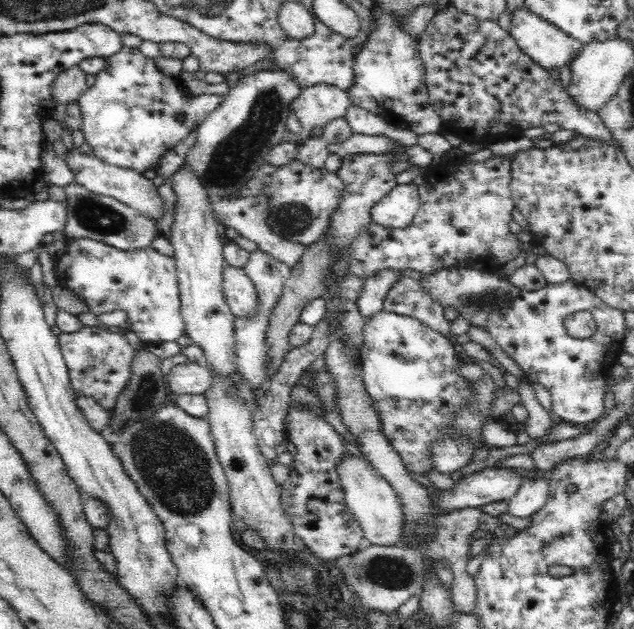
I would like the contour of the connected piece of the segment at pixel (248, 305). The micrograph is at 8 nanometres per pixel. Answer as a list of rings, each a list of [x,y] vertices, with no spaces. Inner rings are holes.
[[[225,264],[222,268],[222,288],[226,302],[234,316],[252,316],[256,312],[256,289],[243,268]]]

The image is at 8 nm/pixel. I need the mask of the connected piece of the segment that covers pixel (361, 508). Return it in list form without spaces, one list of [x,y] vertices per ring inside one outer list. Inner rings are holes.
[[[344,453],[336,470],[344,491],[348,510],[361,526],[367,545],[392,546],[401,542],[401,528],[404,526],[401,504],[396,491],[378,474],[378,471],[364,459]]]

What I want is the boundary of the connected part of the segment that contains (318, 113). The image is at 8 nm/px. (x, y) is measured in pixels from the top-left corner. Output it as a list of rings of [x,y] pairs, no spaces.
[[[313,84],[310,88],[301,88],[300,93],[289,105],[289,109],[296,115],[300,126],[307,135],[317,127],[322,129],[328,122],[336,118],[345,117],[351,106],[348,92],[329,84]]]

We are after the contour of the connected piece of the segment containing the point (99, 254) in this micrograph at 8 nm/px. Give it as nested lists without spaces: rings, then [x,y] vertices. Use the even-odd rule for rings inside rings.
[[[75,239],[68,244],[66,254],[56,258],[55,263],[58,284],[68,287],[76,296],[81,297],[92,314],[97,316],[114,310],[126,312],[132,332],[146,344],[174,342],[185,336],[174,257],[158,253],[151,245],[133,251],[122,251],[96,240]]]

